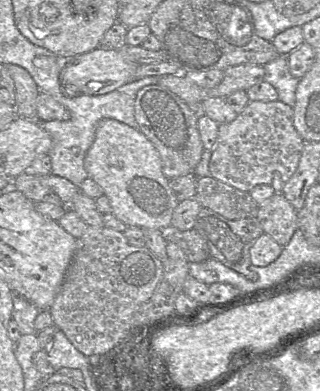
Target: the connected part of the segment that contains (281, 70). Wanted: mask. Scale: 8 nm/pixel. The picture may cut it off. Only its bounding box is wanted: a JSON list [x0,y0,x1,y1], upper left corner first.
[263,55,300,107]

